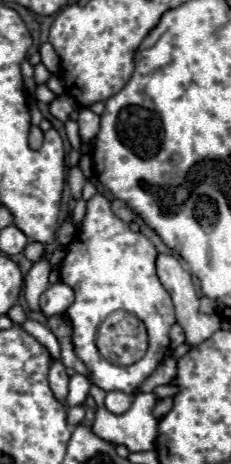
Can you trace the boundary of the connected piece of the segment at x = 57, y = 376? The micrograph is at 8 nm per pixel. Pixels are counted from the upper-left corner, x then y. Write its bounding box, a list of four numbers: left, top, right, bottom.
[48,359,68,401]

